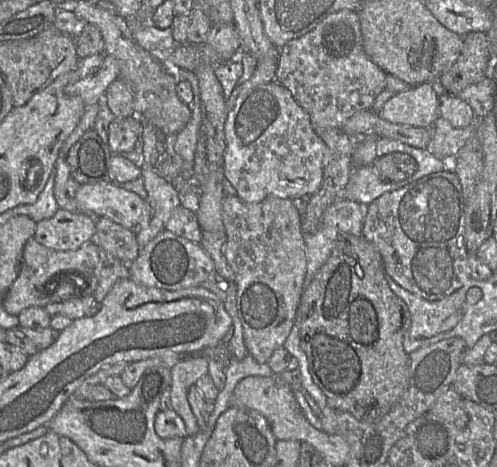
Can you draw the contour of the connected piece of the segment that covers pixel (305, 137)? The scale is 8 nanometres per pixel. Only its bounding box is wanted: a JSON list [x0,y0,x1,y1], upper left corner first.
[224,80,326,203]

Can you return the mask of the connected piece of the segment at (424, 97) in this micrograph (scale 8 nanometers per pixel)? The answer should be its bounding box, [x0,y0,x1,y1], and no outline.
[379,82,439,128]

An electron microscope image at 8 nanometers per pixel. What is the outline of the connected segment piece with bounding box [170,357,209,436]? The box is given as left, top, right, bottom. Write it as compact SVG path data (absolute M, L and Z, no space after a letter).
M184 357L171 368L172 409L183 419L187 436L200 430L188 402L188 390L198 379L208 375L208 368L209 360L205 357Z

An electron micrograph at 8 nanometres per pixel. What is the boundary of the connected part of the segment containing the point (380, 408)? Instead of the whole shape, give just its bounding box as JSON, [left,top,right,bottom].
[295,233,411,422]

